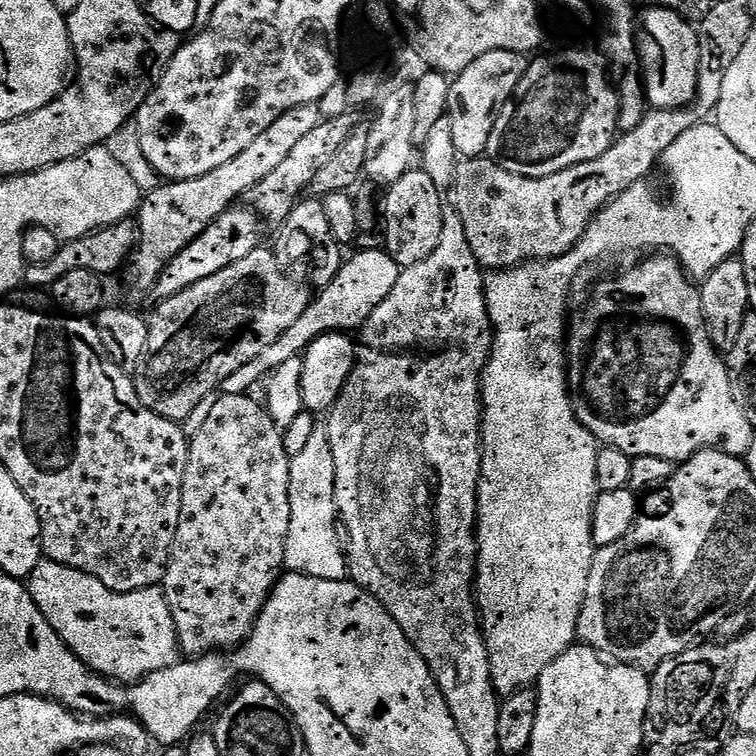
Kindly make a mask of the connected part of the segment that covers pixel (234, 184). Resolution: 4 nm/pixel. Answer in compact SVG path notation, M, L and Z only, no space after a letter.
M319 103L307 104L306 106L294 106L294 110L286 110L274 126L268 127L265 132L242 154L235 158L230 158L223 166L218 166L218 170L210 170L210 174L202 174L202 178L190 178L189 180L174 180L161 183L161 188L156 188L152 193L145 195L141 199L138 209L138 239L135 249L127 261L126 273L128 280L136 288L155 289L156 282L168 263L179 254L184 247L202 230L206 230L217 220L223 212L228 211L237 203L239 198L247 197L248 191L262 178L267 176L282 166L282 162L294 151L294 146L305 136L318 126L322 119Z

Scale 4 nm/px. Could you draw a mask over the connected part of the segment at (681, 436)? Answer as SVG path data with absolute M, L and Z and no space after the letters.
M652 254L641 260L644 261L634 265L633 268L626 269L621 276L616 276L613 280L602 281L593 290L588 305L577 316L575 313L567 325L566 367L572 408L576 412L576 417L601 445L622 450L633 458L649 456L650 458L666 458L673 462L683 462L690 459L694 453L705 450L719 450L731 456L744 458L750 450L751 440L754 437L754 431L752 431L754 420L745 412L744 407L737 402L730 390L728 365L725 357L712 345L712 339L702 314L699 287L690 279L680 261L671 254Z

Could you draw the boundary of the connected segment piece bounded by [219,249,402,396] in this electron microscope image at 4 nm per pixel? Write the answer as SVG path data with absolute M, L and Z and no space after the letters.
M385 249L360 250L356 256L348 259L341 265L338 274L331 282L321 289L314 297L305 313L290 326L289 330L278 338L278 342L271 343L262 350L251 362L246 362L239 370L234 370L230 378L226 378L220 384L219 391L225 395L230 394L245 395L252 390L252 386L257 386L289 358L303 355L314 339L328 332L349 333L357 331L363 327L370 314L377 309L390 294L401 274L401 268L390 258Z

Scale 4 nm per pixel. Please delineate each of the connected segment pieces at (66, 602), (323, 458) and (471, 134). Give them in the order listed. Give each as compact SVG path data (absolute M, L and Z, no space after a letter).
M41 558L38 566L34 566L34 570L26 578L26 587L38 610L44 615L46 622L54 626L64 645L83 664L101 676L117 682L143 680L152 672L172 667L181 655L180 644L176 641L174 618L159 587L143 588L137 592L111 592L106 586L102 586L102 582L98 582L98 578L47 558Z
M318 430L306 447L292 457L290 466L290 534L286 538L284 567L314 578L347 580L348 558L342 547L338 527L336 495L334 494L334 453L330 450L328 433Z
M490 50L490 54L482 54L482 58L470 62L466 70L454 77L448 95L446 118L450 122L450 135L454 137L457 157L480 158L487 153L494 122L502 106L506 106L506 102L514 94L525 67L525 57L519 52Z

